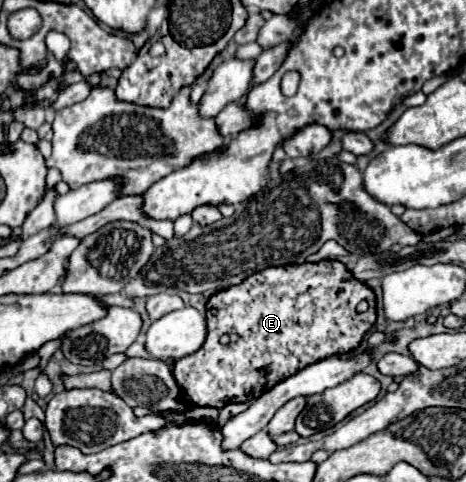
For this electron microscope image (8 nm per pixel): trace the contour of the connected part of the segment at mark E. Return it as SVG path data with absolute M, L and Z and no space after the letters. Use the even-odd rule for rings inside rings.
M341 261L267 267L265 271L247 277L241 285L219 291L209 299L207 341L201 351L179 359L173 367L173 375L185 391L185 399L189 397L193 405L209 405L221 409L227 403L257 399L311 363L355 351L361 345L365 333L369 333L373 327L375 319L375 293L365 283L357 281ZM363 299L369 301L371 307L369 311L359 313L357 305Z

